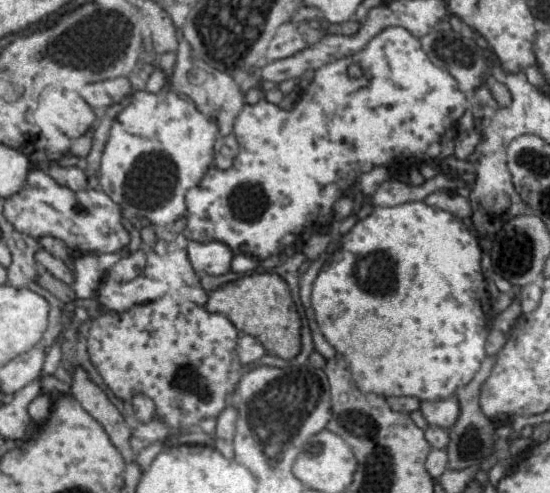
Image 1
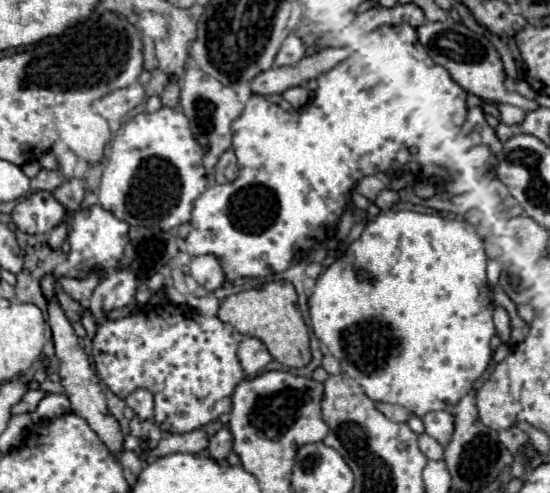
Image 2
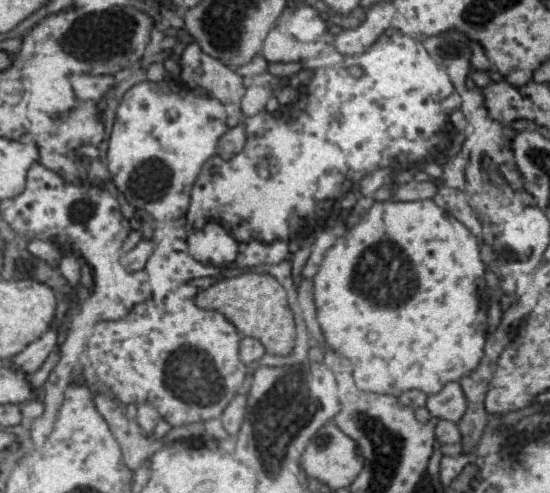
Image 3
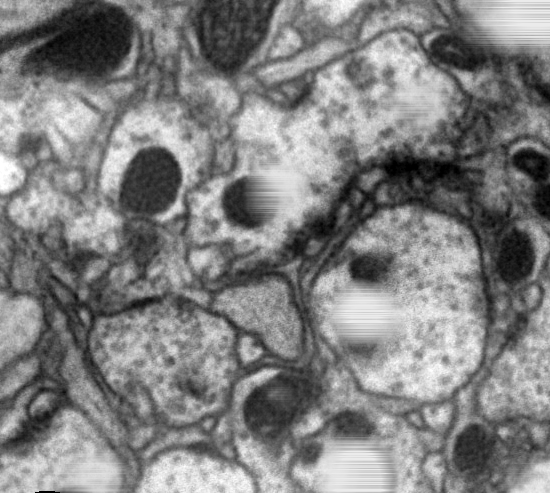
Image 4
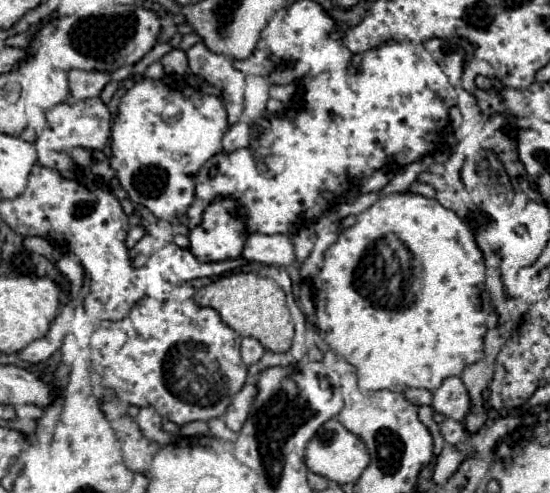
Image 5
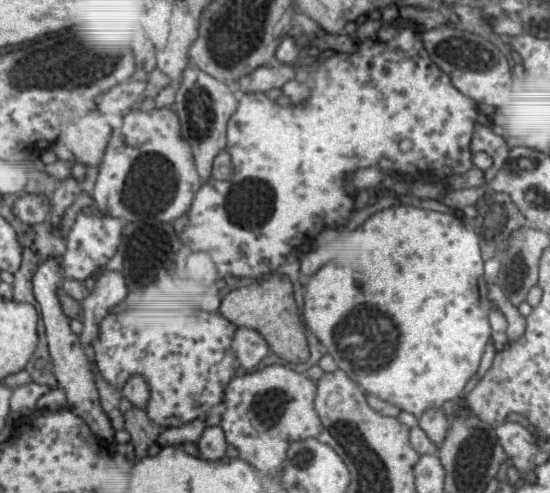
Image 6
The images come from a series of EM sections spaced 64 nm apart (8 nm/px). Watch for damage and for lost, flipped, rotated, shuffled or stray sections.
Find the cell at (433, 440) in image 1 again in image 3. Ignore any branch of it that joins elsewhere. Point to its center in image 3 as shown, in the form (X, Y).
(446, 432)

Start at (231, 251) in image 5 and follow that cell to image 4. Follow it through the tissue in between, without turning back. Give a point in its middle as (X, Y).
(209, 263)

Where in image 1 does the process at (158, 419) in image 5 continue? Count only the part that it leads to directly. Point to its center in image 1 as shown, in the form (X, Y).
(145, 410)

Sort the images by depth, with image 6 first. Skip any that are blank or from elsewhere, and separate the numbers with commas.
6, 2, 4, 1, 3, 5

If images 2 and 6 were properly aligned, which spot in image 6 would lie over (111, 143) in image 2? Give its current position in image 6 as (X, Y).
(107, 137)

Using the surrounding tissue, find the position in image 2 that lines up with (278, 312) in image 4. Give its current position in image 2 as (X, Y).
(282, 318)

